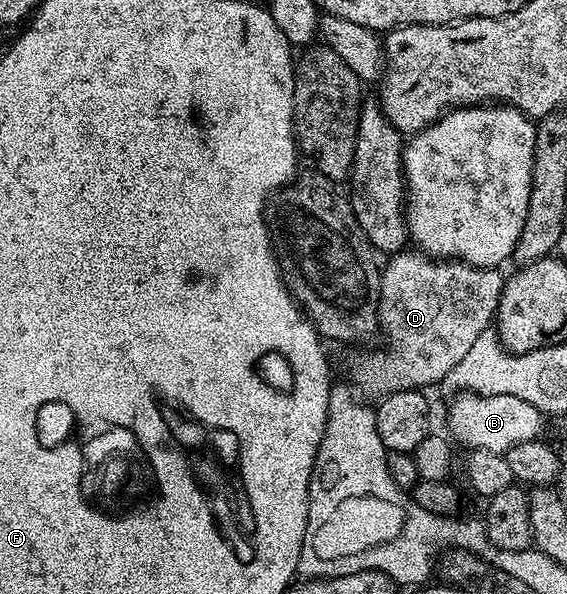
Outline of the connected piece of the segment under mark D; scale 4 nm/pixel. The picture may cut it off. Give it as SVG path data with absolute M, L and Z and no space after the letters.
M403 249L389 256L380 271L378 285L378 325L390 344L386 351L362 349L350 367L349 378L359 392L378 391L379 396L392 391L427 389L433 383L441 384L452 369L468 354L476 337L491 326L498 314L498 298L504 282L503 272L489 267L473 267L452 259L431 259L414 249Z

